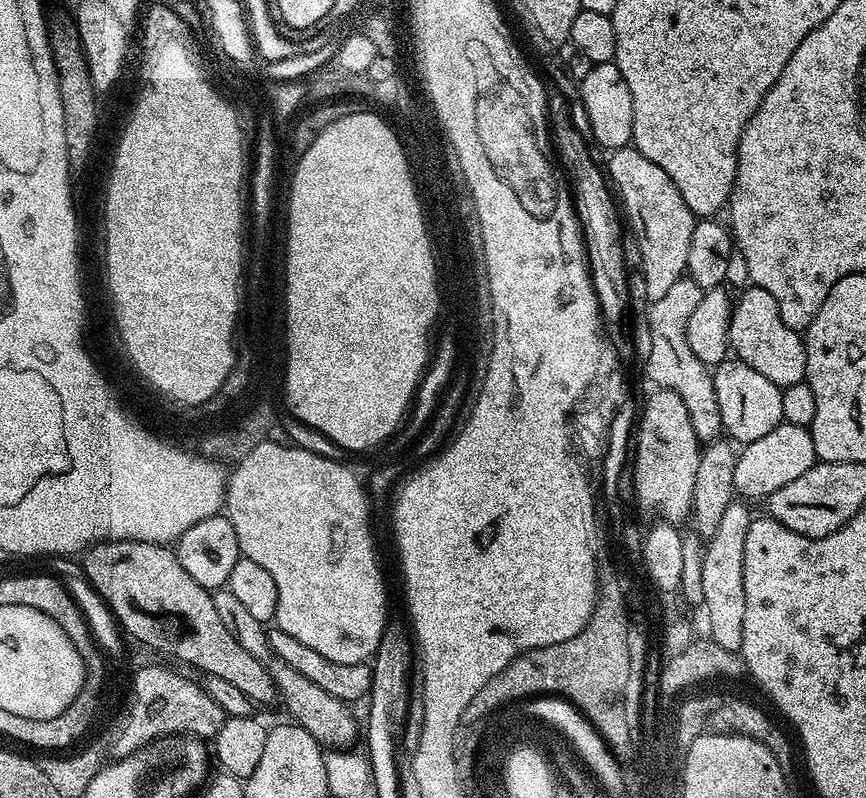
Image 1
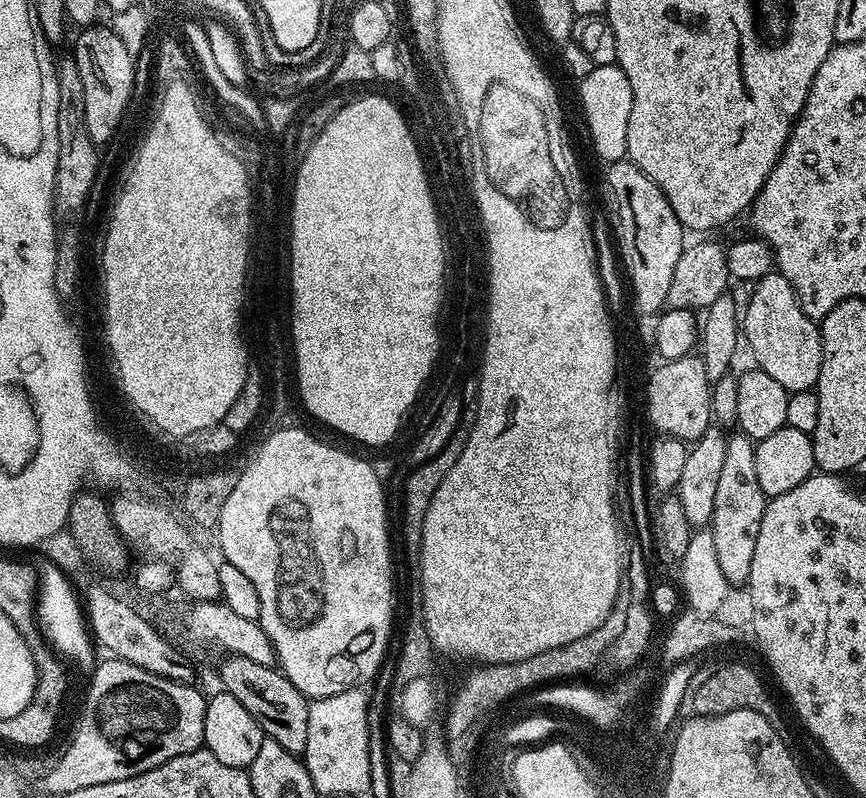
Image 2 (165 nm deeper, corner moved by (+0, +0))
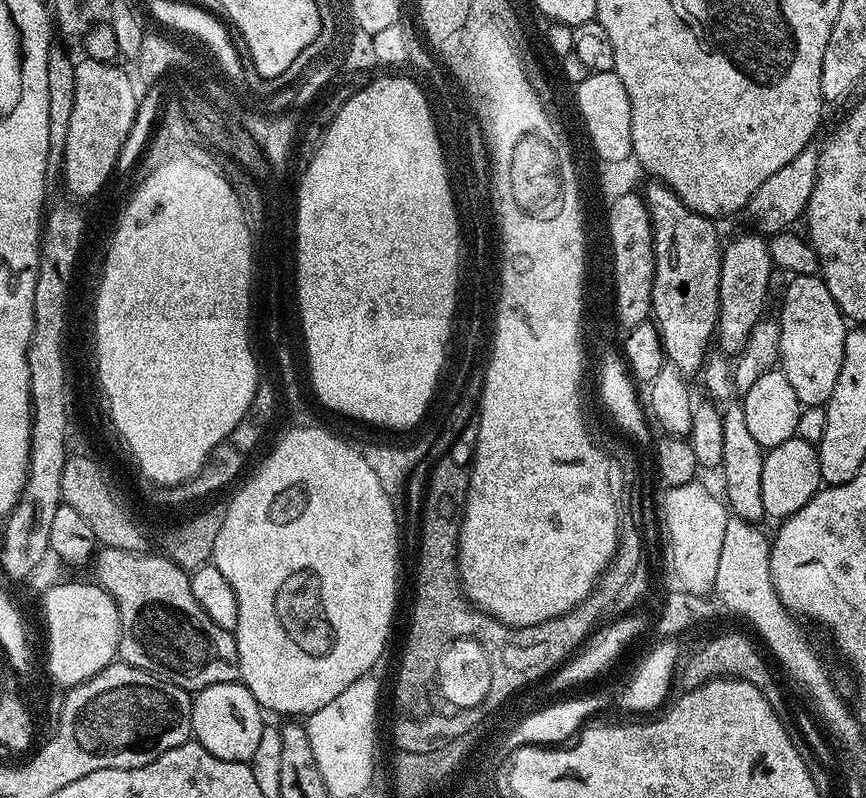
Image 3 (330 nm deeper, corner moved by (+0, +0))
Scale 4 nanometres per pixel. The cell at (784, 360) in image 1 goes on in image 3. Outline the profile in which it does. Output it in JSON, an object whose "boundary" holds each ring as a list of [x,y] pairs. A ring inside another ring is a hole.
{"boundary":[[[793,275],[792,280],[784,288],[784,301],[780,304],[780,358],[779,371],[783,372],[786,382],[794,386],[794,394],[798,394],[801,405],[827,404],[830,394],[834,394],[834,382],[838,382],[838,370],[842,370],[842,350],[846,346],[846,334],[850,331],[846,317],[839,306],[830,298],[830,290],[826,290],[826,282],[819,275]]]}

